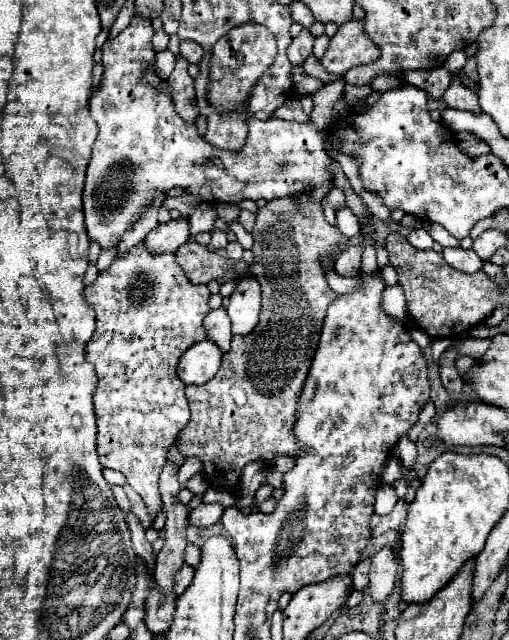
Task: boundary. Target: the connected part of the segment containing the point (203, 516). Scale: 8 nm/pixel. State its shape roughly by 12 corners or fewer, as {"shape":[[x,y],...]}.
{"shape":[[199,504],[189,512],[197,528],[219,522],[221,504]]}

